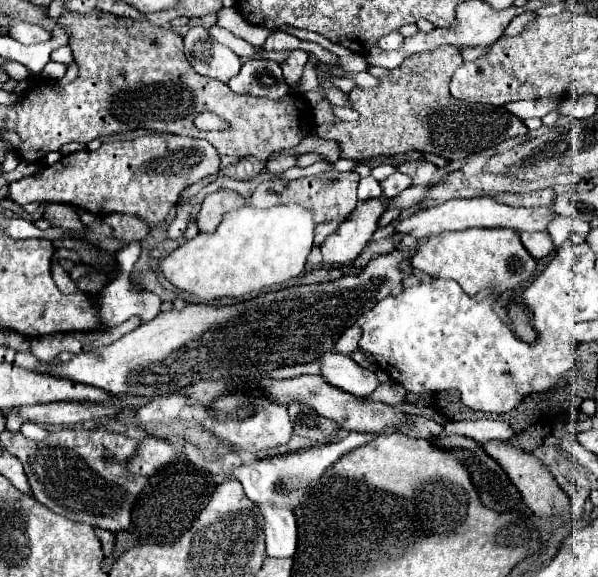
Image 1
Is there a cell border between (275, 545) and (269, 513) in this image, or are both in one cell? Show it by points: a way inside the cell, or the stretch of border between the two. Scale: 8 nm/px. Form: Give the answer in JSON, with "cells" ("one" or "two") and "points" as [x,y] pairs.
{"cells":"one","points":[[280,541]]}

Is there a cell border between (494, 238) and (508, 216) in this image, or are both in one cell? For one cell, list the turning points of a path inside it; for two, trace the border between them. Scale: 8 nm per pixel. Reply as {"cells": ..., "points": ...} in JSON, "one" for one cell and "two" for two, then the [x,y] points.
{"cells":"two","points":[[418,240],[428,235],[439,235],[445,232],[475,228],[510,228],[519,232]]}

